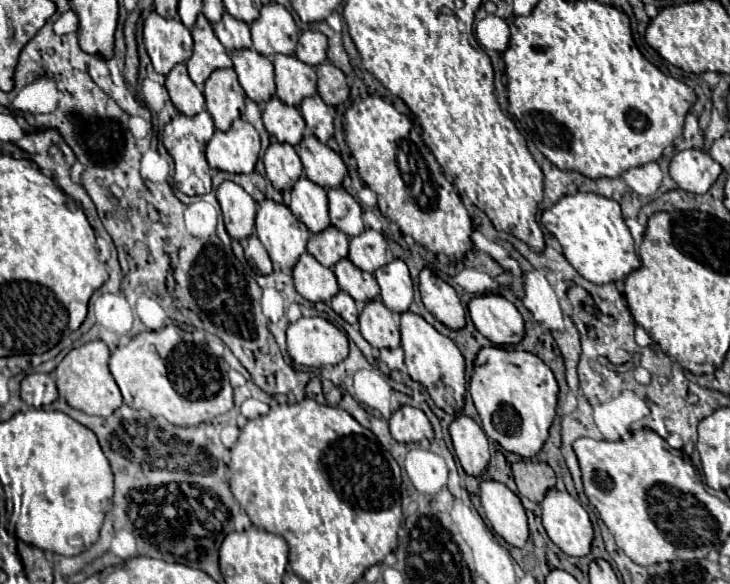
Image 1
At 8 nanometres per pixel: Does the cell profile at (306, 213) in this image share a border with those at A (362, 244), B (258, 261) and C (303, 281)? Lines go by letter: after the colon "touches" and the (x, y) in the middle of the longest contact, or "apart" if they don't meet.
A: apart
B: apart
C: apart

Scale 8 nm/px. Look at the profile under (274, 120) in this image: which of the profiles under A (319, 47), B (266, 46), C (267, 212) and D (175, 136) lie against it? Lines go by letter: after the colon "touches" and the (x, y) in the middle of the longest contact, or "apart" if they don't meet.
A: apart
B: apart
C: apart
D: apart

